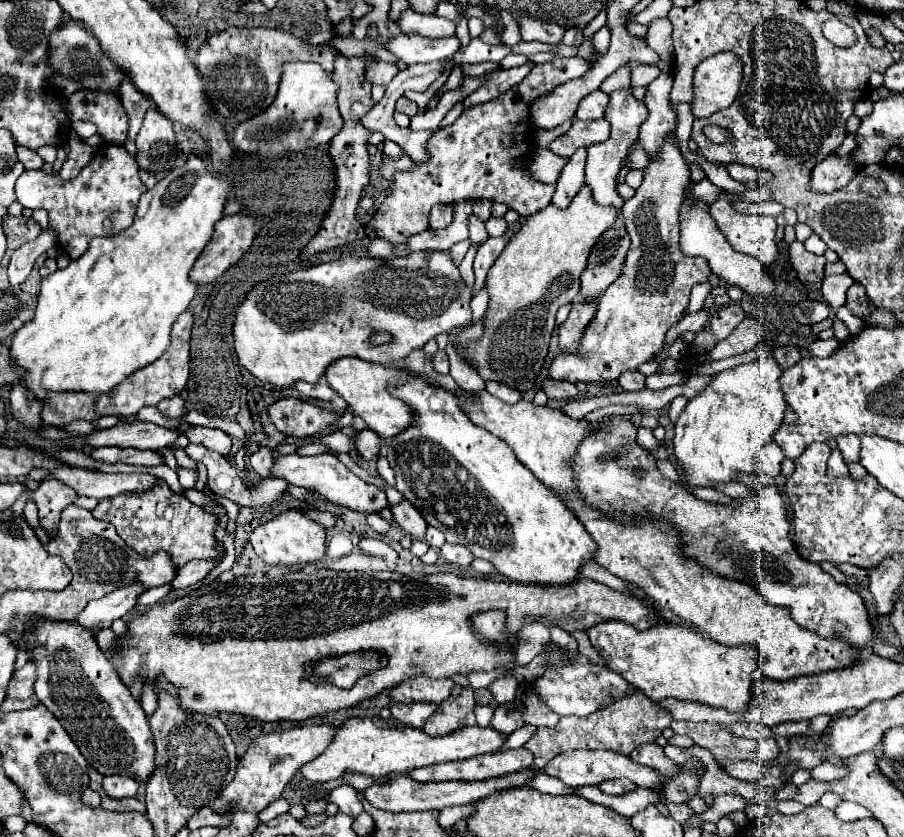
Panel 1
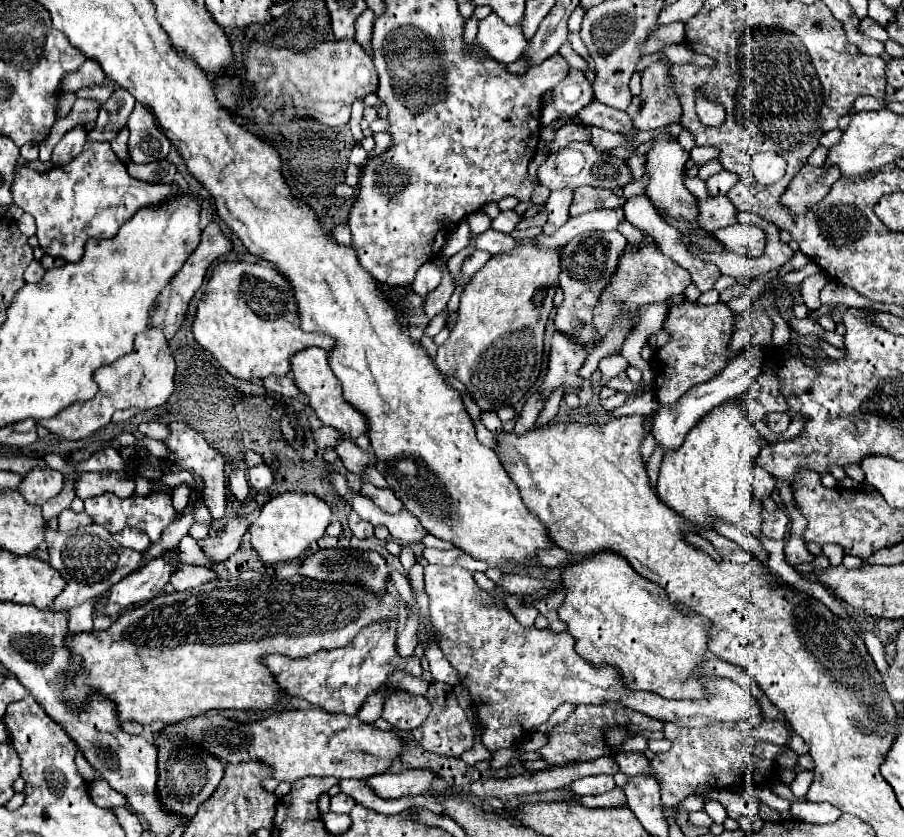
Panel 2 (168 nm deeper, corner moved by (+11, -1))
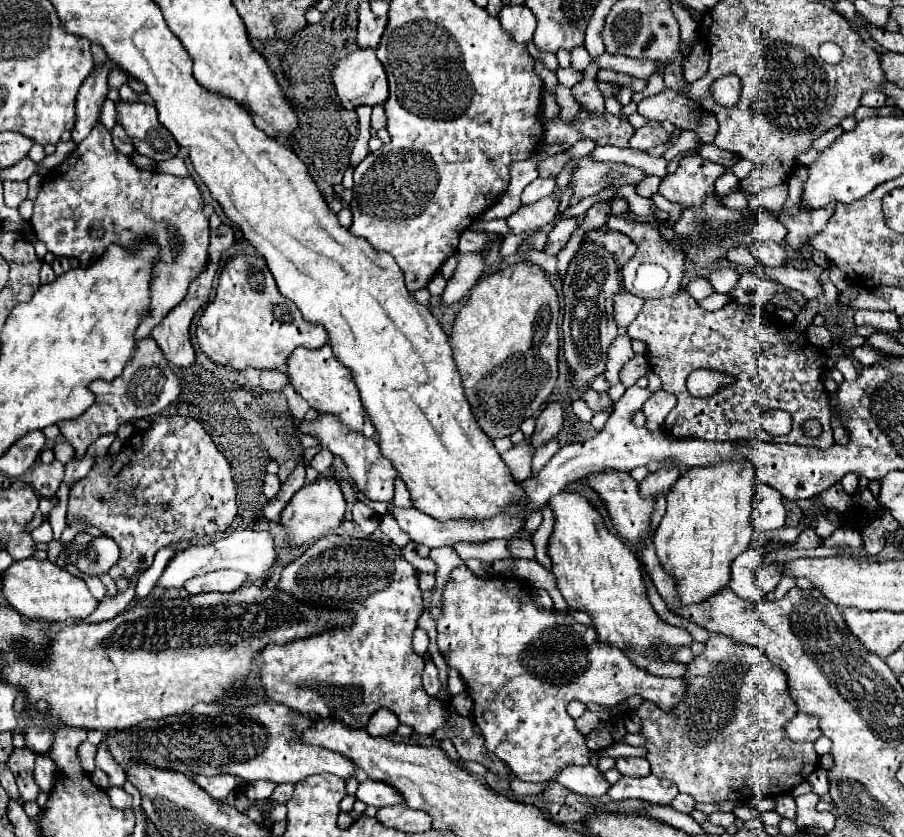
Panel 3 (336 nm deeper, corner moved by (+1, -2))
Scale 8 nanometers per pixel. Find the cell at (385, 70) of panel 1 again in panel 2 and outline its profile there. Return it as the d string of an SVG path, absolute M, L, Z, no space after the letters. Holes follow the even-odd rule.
M356 40L320 42L314 50L292 52L252 44L242 58L244 72L216 78L218 100L234 114L254 122L288 122L288 118L312 116L326 126L342 126L350 118L354 100L376 92L378 74L370 54Z

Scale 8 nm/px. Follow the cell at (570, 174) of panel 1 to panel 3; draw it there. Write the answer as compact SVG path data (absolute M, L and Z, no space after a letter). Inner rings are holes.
M564 217L550 233L548 233L548 245L544 253L550 255L558 255L562 251L562 247L568 243L572 231L578 227L578 221L574 217Z

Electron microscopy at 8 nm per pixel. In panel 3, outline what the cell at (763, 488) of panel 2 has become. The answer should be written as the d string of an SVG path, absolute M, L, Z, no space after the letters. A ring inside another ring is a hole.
M764 483L756 485L754 493L754 511L752 511L752 527L754 531L772 531L784 527L786 509L782 503L782 495Z

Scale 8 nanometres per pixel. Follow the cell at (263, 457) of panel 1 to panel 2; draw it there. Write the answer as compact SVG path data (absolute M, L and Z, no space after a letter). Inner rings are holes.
M258 464L254 468L248 470L248 482L250 486L256 490L256 492L262 492L266 490L270 484L272 484L272 470L266 466L266 464Z

